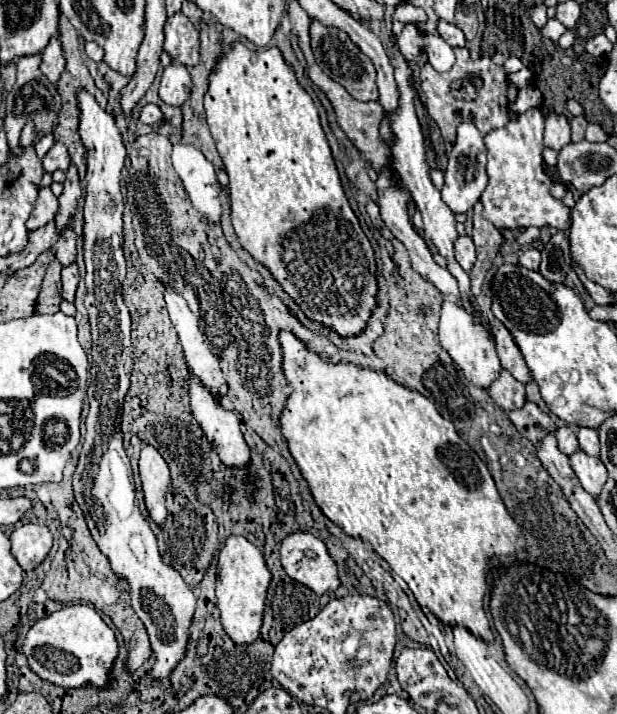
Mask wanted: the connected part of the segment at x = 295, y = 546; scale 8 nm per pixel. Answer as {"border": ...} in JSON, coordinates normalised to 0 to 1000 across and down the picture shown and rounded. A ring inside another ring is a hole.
{"border":[[[481,742],[455,759],[455,790],[462,801],[524,835],[530,826],[549,824],[546,790],[530,773],[530,765],[504,745]]]}

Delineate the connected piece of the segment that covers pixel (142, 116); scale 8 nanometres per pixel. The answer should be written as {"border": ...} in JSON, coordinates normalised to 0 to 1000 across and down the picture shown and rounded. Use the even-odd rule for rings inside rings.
{"border":[[[232,146],[229,157],[225,157],[225,168],[229,171],[235,171],[235,174],[254,174],[254,171],[261,171],[261,165],[264,165],[264,160],[261,160],[258,148],[251,148],[251,146]]]}

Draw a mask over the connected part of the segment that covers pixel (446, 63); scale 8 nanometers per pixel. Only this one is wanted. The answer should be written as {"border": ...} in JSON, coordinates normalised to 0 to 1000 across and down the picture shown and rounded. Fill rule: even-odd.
{"border":[[[689,48],[686,50],[689,56],[689,76],[695,78],[695,90],[712,98],[712,101],[721,101],[728,98],[734,90],[737,90],[737,76],[731,70],[731,64],[715,53],[715,50],[699,50],[699,48]]]}

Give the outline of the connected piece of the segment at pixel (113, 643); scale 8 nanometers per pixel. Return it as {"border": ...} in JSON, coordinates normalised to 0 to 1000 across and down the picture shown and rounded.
{"border":[[[115,846],[60,868],[47,880],[37,899],[37,916],[47,924],[47,936],[89,961],[128,964],[135,958],[151,958],[154,964],[170,964],[190,919],[190,894],[147,846]]]}

